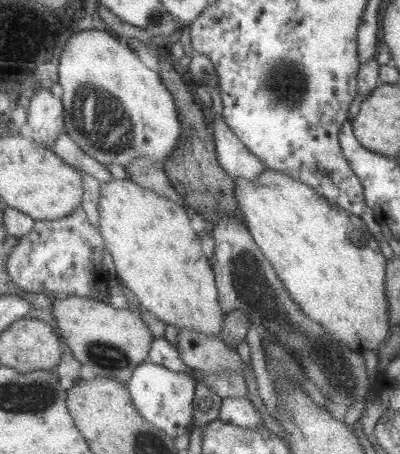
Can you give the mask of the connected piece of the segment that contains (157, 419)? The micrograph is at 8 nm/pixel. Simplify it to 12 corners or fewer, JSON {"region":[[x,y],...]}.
{"region":[[146,360],[130,382],[144,418],[193,430],[198,380]]}

